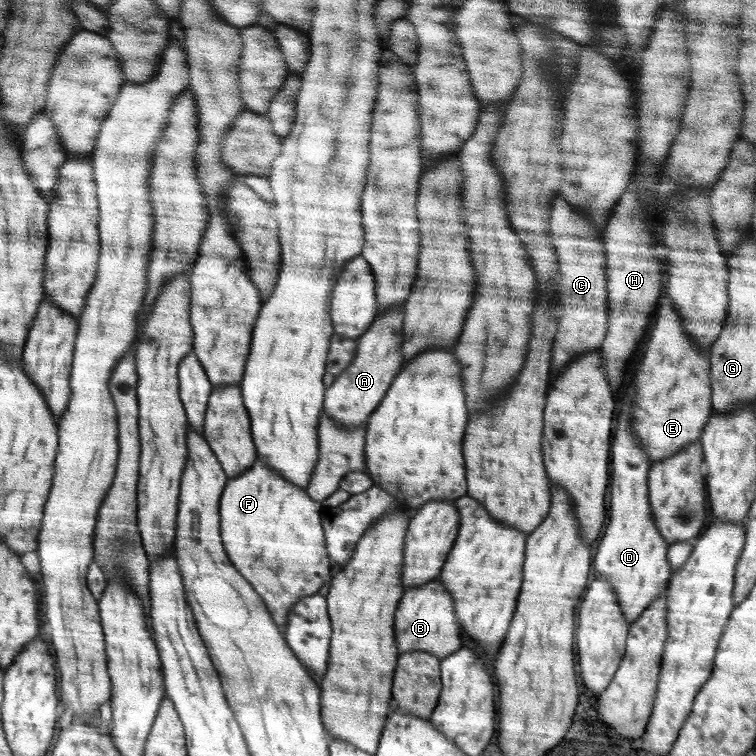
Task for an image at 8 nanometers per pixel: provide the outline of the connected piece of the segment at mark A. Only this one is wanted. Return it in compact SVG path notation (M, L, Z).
M404 304L386 307L367 332L356 339L358 350L355 352L355 360L335 377L324 402L324 413L328 413L333 420L339 420L341 426L346 426L349 430L363 426L376 408L379 408L380 401L387 396L392 381L403 368L403 323Z

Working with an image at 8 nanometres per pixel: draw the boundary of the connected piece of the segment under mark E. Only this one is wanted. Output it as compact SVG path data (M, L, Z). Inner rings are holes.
M664 297L660 303L656 322L650 331L650 340L647 342L646 353L639 369L634 373L634 387L636 395L632 400L633 430L640 443L646 448L650 462L662 461L666 457L676 454L694 441L700 440L702 428L707 426L708 416L712 412L712 390L710 390L710 354L711 350L700 350L696 341L684 331L684 316L680 316L672 299Z

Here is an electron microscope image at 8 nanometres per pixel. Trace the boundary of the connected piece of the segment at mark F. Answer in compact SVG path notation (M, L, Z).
M256 456L256 460L244 474L228 477L222 500L224 548L228 559L240 574L248 580L254 590L262 597L274 623L285 634L288 613L300 599L320 590L322 584L330 584L330 559L327 552L327 538L324 535L321 502L316 502L303 488L288 481L278 471L268 467L266 462Z

